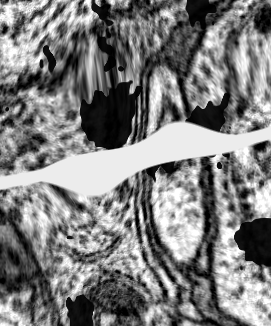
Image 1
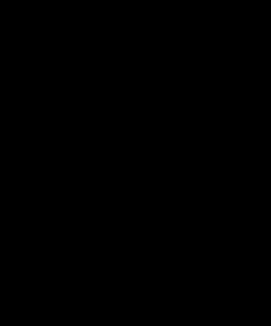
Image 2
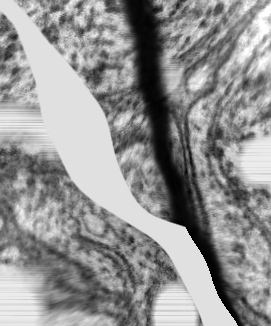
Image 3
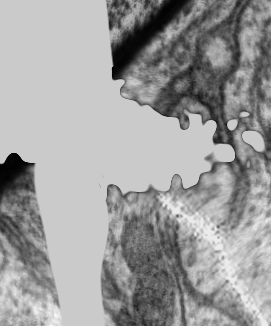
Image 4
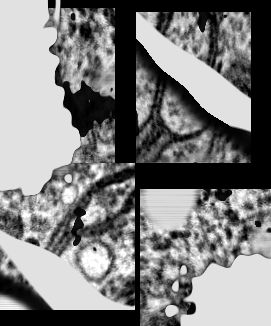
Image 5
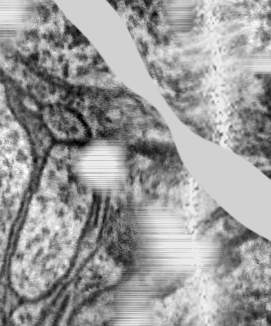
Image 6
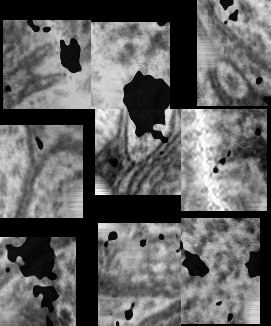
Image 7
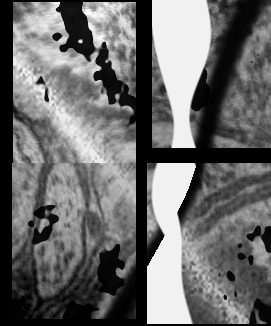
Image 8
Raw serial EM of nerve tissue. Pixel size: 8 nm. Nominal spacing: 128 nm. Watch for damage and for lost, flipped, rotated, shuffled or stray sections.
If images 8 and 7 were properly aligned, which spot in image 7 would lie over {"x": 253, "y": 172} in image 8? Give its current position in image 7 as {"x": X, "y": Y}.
{"x": 147, "y": 311}

